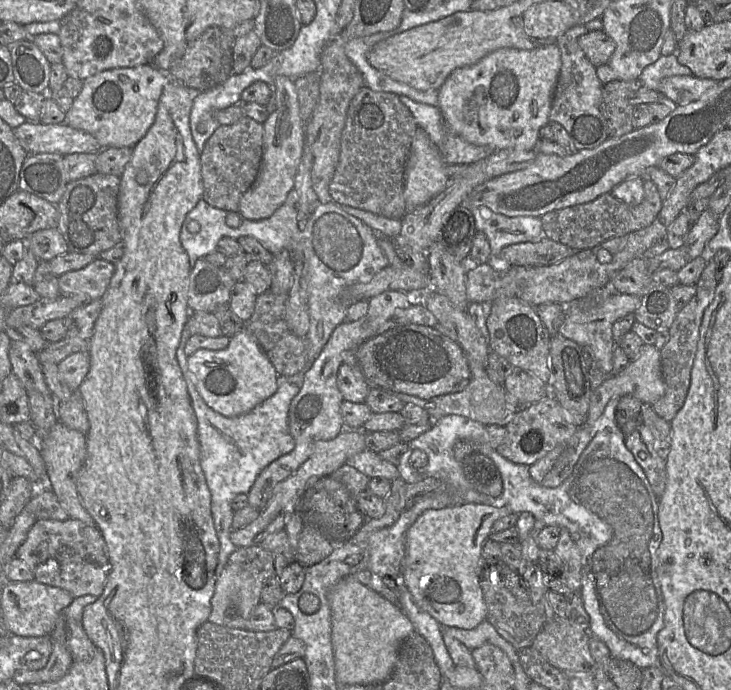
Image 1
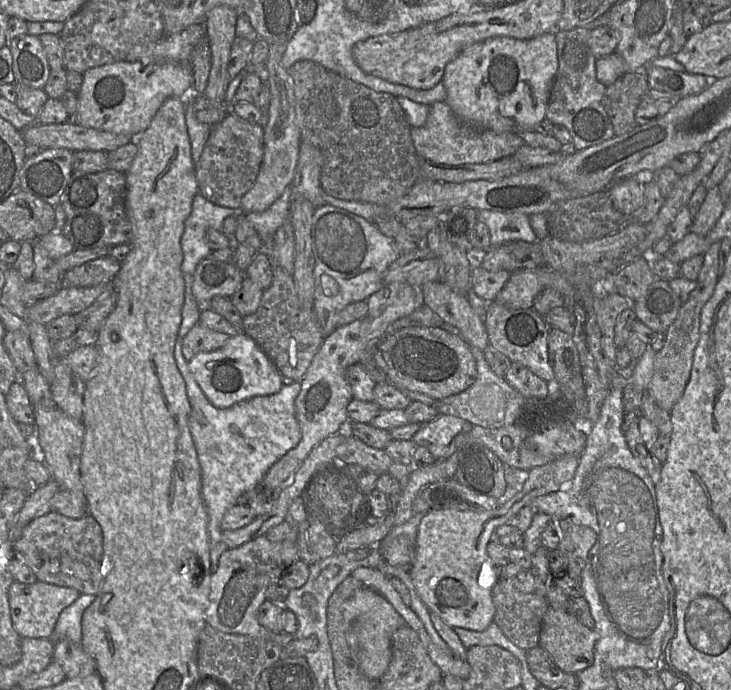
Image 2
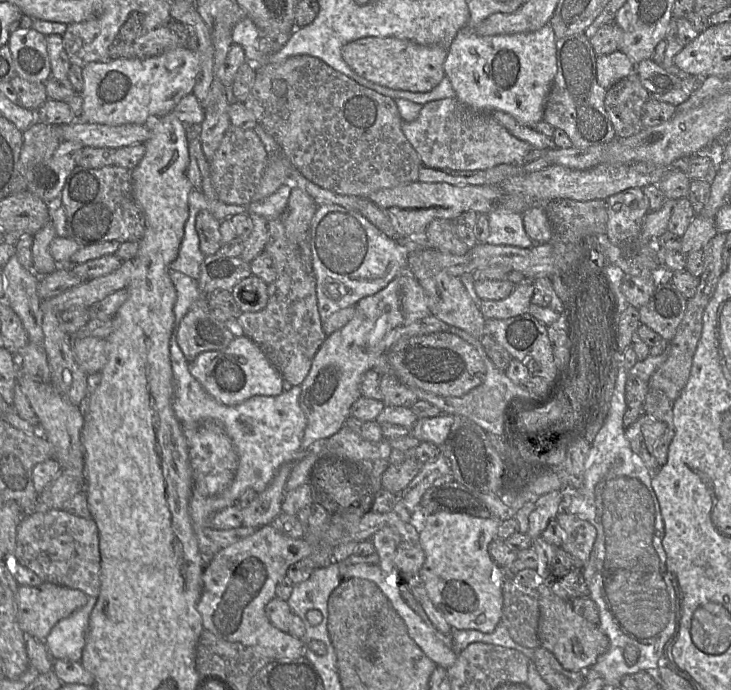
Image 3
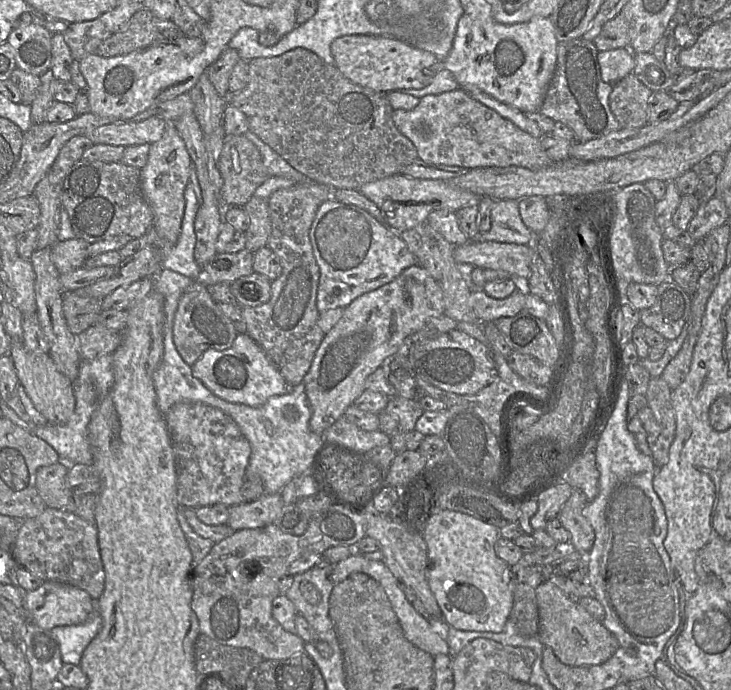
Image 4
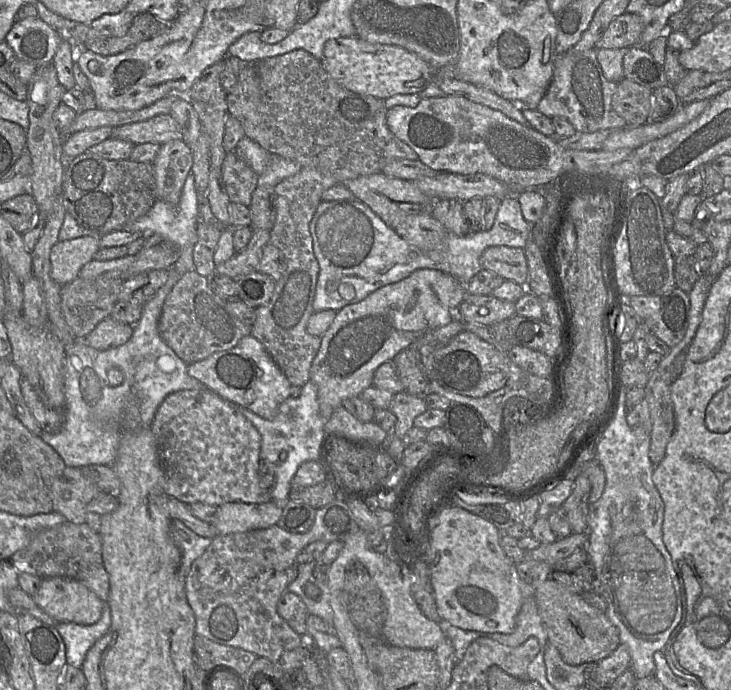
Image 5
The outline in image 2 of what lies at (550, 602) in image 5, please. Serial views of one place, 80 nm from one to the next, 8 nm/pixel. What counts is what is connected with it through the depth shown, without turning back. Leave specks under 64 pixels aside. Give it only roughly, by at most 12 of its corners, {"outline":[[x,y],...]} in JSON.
{"outline":[[549,607],[539,646],[561,670],[594,663],[599,635]]}

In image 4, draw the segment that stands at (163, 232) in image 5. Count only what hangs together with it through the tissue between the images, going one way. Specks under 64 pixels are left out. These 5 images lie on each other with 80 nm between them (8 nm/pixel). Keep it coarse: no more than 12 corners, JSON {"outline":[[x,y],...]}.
{"outline":[[190,182],[177,242],[162,241],[153,227],[143,239],[159,248],[163,268],[200,280],[194,257],[199,203]]}

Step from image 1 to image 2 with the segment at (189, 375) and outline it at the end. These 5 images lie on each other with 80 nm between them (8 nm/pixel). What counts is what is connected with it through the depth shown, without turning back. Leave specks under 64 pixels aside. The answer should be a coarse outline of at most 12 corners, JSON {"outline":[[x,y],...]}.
{"outline":[[184,273],[174,356],[191,406],[211,572],[221,521],[301,440],[300,381],[216,408],[183,339],[201,307]]}

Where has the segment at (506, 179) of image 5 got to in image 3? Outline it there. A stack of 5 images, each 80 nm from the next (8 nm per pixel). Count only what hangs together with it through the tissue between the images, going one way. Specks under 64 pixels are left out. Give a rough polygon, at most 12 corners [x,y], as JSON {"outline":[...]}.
{"outline":[[456,97],[401,129],[422,164],[485,170],[534,148]]}

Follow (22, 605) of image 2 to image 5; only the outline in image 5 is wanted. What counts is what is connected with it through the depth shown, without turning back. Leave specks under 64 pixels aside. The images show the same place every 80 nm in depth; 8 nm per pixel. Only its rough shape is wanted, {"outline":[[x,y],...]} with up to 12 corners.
{"outline":[[64,577],[43,578],[33,599],[59,623],[91,625],[104,602]]}

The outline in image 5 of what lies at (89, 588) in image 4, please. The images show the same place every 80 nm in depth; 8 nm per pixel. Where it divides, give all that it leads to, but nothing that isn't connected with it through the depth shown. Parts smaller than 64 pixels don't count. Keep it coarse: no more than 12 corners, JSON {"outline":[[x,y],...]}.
{"outline":[[87,523],[37,532],[28,561],[41,578],[64,577],[104,603],[110,579],[102,541]]}

